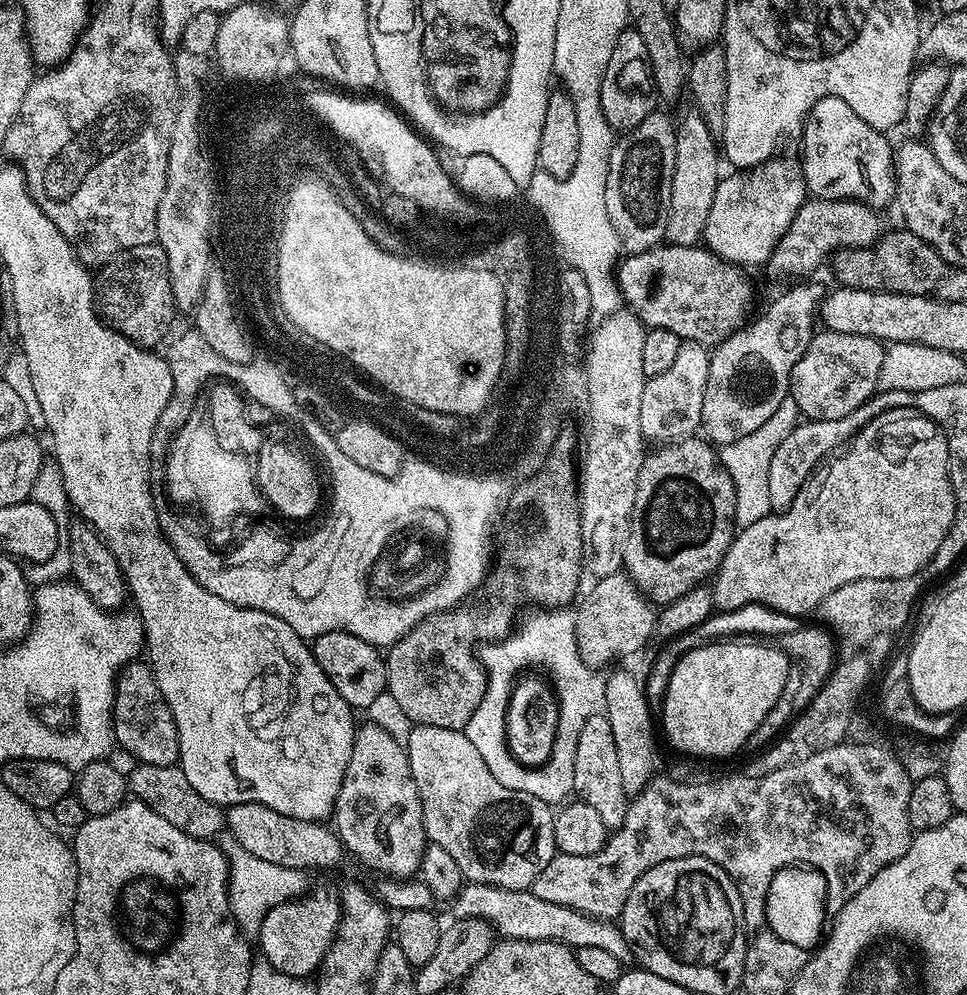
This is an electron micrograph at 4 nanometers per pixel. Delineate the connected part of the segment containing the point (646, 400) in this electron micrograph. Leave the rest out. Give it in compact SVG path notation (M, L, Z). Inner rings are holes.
M693 340L680 345L674 362L662 374L645 379L642 390L642 434L656 446L671 444L691 436L702 424L702 402L706 398L706 378L710 374L710 352Z

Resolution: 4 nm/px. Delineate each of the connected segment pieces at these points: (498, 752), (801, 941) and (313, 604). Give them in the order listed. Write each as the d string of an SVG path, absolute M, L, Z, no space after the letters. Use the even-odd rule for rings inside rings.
M556 606L551 610L538 612L540 613L537 616L530 617L521 628L513 631L503 647L489 652L487 661L491 671L488 692L478 710L474 710L472 720L462 731L477 748L482 762L486 762L490 769L490 774L494 774L494 779L502 782L506 790L534 794L534 798L546 802L549 806L556 806L573 795L574 753L578 751L578 738L582 735L582 726L586 726L586 718L590 718L598 708L598 680L596 684L595 678L592 677L593 669L588 668L580 653L579 642L575 636L573 609L568 606ZM531 664L544 664L543 671L550 677L552 686L556 689L558 702L558 730L554 750L540 768L527 768L525 764L518 763L508 749L508 741L504 739L512 685L521 671L519 668L528 670L531 669L528 668Z
M782 872L772 894L764 894L764 922L772 928L772 936L784 944L798 944L815 952L820 947L836 915L830 910L830 888L814 872Z
M297 411L293 418L304 431L305 438L314 447L320 448L321 454L324 455L328 476L332 479L332 517L317 532L302 537L298 542L295 541L291 545L289 556L280 565L273 568L258 565L225 566L222 563L222 556L220 558L218 553L212 552L211 542L204 537L199 522L188 513L191 511L181 510L167 494L156 496L156 513L160 529L164 531L164 537L168 539L172 549L186 566L186 570L190 570L198 586L210 590L210 594L218 594L218 598L224 599L225 602L239 608L253 608L274 614L274 618L282 618L282 622L286 622L286 626L290 626L290 630L294 630L294 634L298 634L306 642L311 642L322 634L349 632L370 642L376 648L387 650L403 638L408 623L411 623L414 617L433 610L444 610L444 605L452 604L457 597L468 594L468 590L480 579L486 553L484 546L486 533L489 532L488 525L492 520L492 504L496 504L496 496L500 496L500 484L492 482L490 476L459 476L436 472L436 469L429 468L422 458L410 458L406 475L400 480L384 478L382 474L374 474L374 470L366 470L363 466L358 466L358 462L346 458L346 454L338 450L338 442L332 437L332 433L311 414ZM419 508L425 508L428 512L441 512L444 515L441 517L450 536L450 572L436 588L424 594L422 600L418 602L408 600L412 594L402 594L404 590L394 590L392 584L390 590L386 590L386 598L382 598L378 596L376 588L388 586L378 586L374 582L376 572L368 572L370 560L388 553L384 542L384 526L411 517L408 515L418 511Z

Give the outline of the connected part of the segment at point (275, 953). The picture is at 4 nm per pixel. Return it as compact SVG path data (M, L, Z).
M315 888L301 897L272 907L256 934L263 959L268 960L280 973L300 979L311 977L319 969L340 924L339 895L333 889Z

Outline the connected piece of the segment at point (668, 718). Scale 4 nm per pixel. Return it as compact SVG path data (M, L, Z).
M704 642L681 657L670 674L662 705L664 732L678 751L692 756L732 756L747 745L750 734L770 714L788 681L790 659L779 647L771 648L768 644L771 643L740 646L731 642Z

